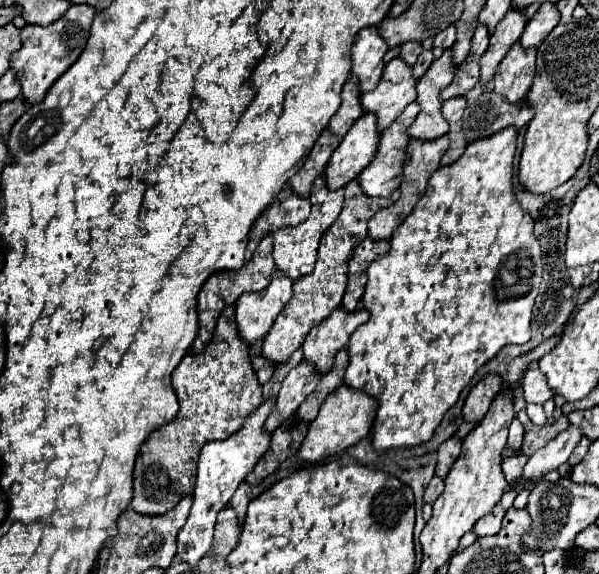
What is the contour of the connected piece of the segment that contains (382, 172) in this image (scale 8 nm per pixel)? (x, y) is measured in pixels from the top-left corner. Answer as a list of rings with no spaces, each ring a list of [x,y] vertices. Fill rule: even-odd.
[[[411,103],[411,105],[405,107],[405,111],[399,115],[397,121],[393,121],[385,131],[381,131],[379,147],[377,147],[377,153],[375,153],[373,161],[357,177],[359,187],[365,191],[365,195],[369,195],[369,197],[385,197],[387,199],[399,187],[399,183],[401,183],[401,169],[403,169],[403,161],[405,161],[405,147],[409,143],[407,127],[413,123],[417,113],[419,113],[419,105]]]

